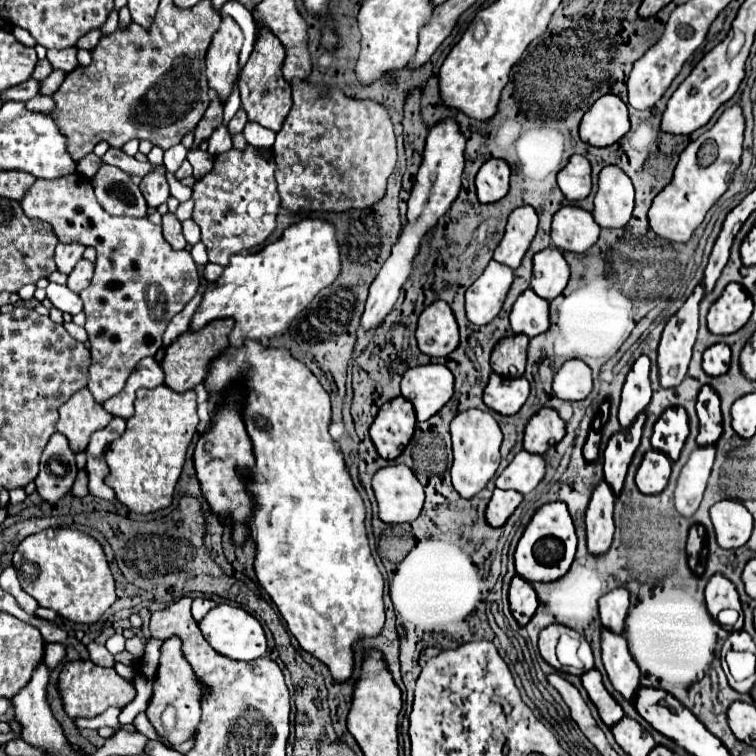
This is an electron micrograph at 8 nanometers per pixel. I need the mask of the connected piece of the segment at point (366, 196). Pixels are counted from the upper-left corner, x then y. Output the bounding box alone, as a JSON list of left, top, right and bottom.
[275,81,397,213]

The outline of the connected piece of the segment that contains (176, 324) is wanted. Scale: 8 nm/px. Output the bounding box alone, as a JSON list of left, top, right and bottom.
[163,291,203,345]

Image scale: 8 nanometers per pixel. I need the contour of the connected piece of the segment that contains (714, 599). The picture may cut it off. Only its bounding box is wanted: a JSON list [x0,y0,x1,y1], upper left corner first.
[705,575,743,631]

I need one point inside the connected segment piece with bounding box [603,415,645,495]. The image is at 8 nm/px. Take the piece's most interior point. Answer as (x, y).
(619, 451)

